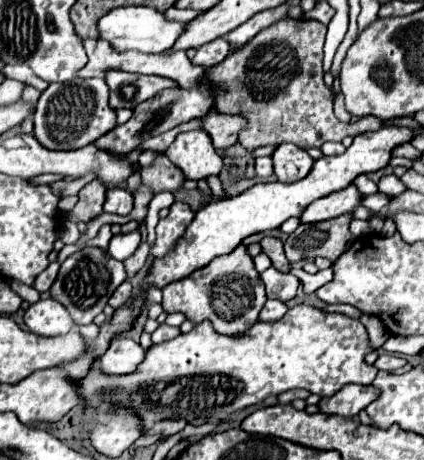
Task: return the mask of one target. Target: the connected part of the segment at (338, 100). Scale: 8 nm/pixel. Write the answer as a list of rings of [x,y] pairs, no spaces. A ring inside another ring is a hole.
[[[342,93],[338,94],[334,99],[334,113],[340,121],[346,123],[350,122],[351,115],[345,109],[344,96]]]

